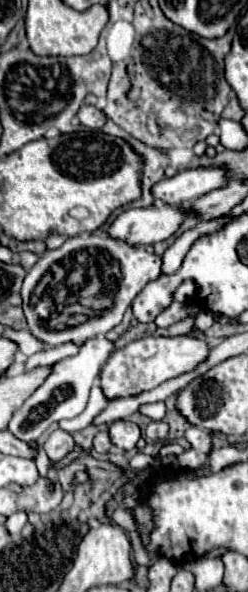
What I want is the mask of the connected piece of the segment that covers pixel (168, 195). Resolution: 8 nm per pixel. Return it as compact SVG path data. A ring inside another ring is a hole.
M220 165L180 169L172 179L162 179L154 185L152 193L164 203L182 203L188 205L194 199L216 191L226 185L228 169Z

